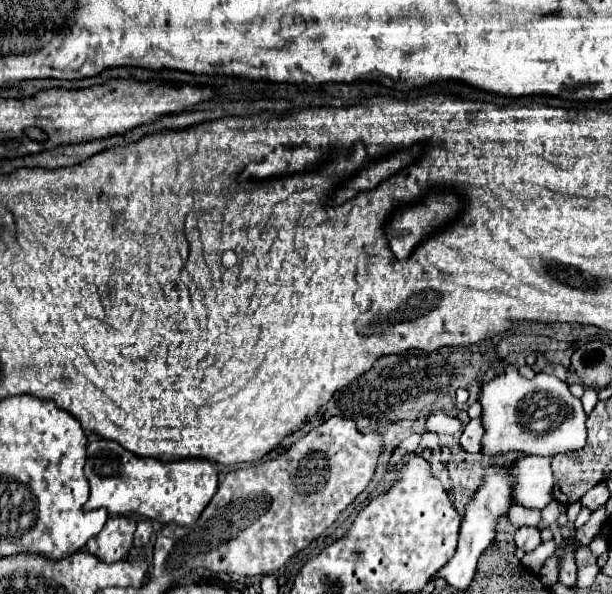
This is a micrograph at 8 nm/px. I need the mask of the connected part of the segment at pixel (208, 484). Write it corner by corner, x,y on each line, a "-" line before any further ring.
98,439
86,447
84,473
90,483
88,509
104,507
110,515
140,515
162,525
192,525
206,509
218,487
218,475
206,459
162,461
152,457
138,457
126,451
116,441

